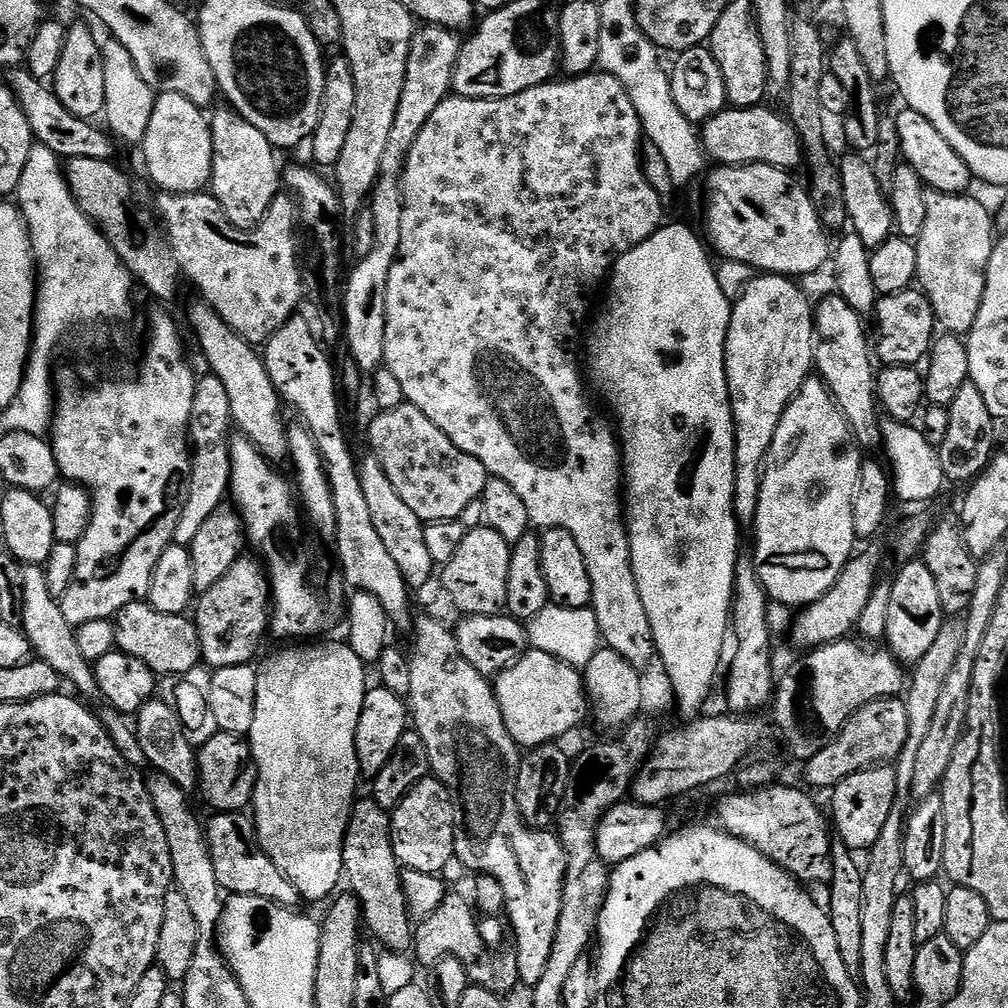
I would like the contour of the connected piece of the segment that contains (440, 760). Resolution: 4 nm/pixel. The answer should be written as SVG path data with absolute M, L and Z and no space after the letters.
M417 615L414 620L414 633L415 632L416 641L413 642L412 648L410 647L410 651L408 652L408 662L410 664L410 694L406 698L406 703L410 713L410 724L415 732L422 738L422 742L426 742L429 769L436 774L440 774L440 771L448 772L451 768L456 771L457 785L455 784L455 787L458 789L458 800L462 805L462 819L459 821L456 830L455 855L462 861L469 873L493 876L498 882L498 886L502 886L506 920L510 925L511 935L512 932L516 935L516 954L514 953L514 961L518 966L520 984L531 986L541 980L542 973L546 971L546 961L550 959L550 946L554 946L554 934L558 930L558 914L562 910L562 886L566 878L566 850L562 850L562 842L555 831L532 828L525 822L522 818L522 814L518 810L518 802L516 801L516 769L522 759L522 752L518 745L508 737L506 722L502 722L502 710L498 710L496 690L490 683L489 677L483 676L478 670L474 670L474 666L470 666L470 662L466 662L466 658L462 658L462 650L458 650L458 642L456 641L453 629L451 627L447 628L442 621L431 620L428 616Z

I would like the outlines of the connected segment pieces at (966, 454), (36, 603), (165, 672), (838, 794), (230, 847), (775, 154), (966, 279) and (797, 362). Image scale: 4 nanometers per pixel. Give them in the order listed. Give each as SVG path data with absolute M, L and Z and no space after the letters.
M970 382L964 384L962 390L958 390L958 394L954 394L954 402L950 402L946 407L950 414L950 427L946 433L946 442L942 442L942 446L938 449L942 474L945 481L952 483L953 480L954 483L964 486L984 472L997 451L998 421L990 414L990 409L982 399L978 386Z
M26 564L22 567L22 622L19 627L28 639L29 649L39 660L58 670L61 681L68 683L69 680L81 697L100 696L96 669L89 660L82 658L82 653L78 651L76 628L66 622L66 614L62 614L59 599L50 594L50 586L46 586L46 574L38 564Z
M137 602L122 606L122 610L114 617L114 623L116 626L116 648L130 654L130 658L138 658L138 662L146 662L146 666L150 666L150 670L156 673L157 677L186 674L186 670L201 667L200 643L198 642L195 619L189 618L187 615L162 614L150 607L147 602Z
M880 766L875 770L850 774L831 789L830 796L832 796L830 820L839 843L852 849L853 853L863 853L872 848L874 842L878 840L878 834L882 832L882 826L886 824L886 818L890 816L890 810L896 801L895 771Z
M217 812L211 818L206 824L206 835L221 889L232 896L257 896L284 908L299 909L302 897L261 848L253 817L244 812Z
M726 106L718 114L704 121L699 129L704 155L717 165L765 164L785 170L801 167L802 145L800 135L787 115L771 112L768 106L733 108Z
M926 191L926 223L922 226L922 234L914 241L916 245L916 253L918 254L918 270L916 271L916 279L918 281L919 291L924 293L925 298L930 302L930 306L936 315L937 325L945 333L961 338L967 337L968 331L974 326L974 318L978 318L978 310L982 306L982 294L986 290L986 270L990 262L990 254L992 253L992 245L994 243L994 216L984 204L979 204L972 197L972 194L942 194L941 192Z
M771 274L757 275L744 287L743 294L732 304L732 317L728 327L728 337L724 343L724 361L728 393L732 399L732 417L736 431L734 450L734 510L741 525L748 526L755 521L760 479L764 477L764 464L768 451L774 442L778 422L789 402L798 390L810 379L814 372L816 355L816 325L814 323L814 304L799 288L795 279Z

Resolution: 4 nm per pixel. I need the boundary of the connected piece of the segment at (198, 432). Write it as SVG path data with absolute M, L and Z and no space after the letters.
M204 374L197 379L194 390L194 407L190 409L188 439L190 441L190 459L192 469L188 479L188 497L182 506L178 526L174 526L172 543L188 548L194 542L198 530L214 510L225 503L232 487L232 459L230 458L230 437L234 425L230 414L230 398L226 398L226 389L222 382L211 374Z

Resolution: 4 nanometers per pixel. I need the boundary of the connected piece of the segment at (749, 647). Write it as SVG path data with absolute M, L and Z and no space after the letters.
M737 559L736 587L730 613L730 632L736 635L736 653L732 656L732 669L728 672L728 704L733 713L756 714L774 696L772 676L772 632L768 629L768 607L770 601L766 590L760 585L752 561Z

